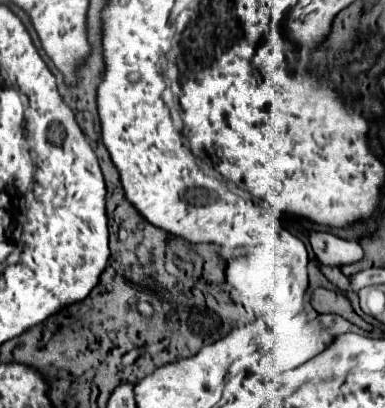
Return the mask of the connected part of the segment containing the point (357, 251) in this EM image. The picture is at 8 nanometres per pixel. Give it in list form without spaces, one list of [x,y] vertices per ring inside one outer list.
[[[313,232],[309,238],[317,260],[323,264],[343,266],[363,258],[361,246],[353,240],[343,240],[331,232]]]

